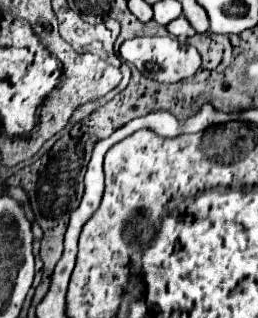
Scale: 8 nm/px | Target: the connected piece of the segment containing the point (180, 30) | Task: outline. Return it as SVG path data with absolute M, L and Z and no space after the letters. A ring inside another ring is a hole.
M184 17L172 21L170 25L166 25L166 29L168 29L174 37L178 37L178 39L188 39L188 37L194 37L194 35L196 35L196 31L192 31L192 25L190 25L188 19L184 19Z

